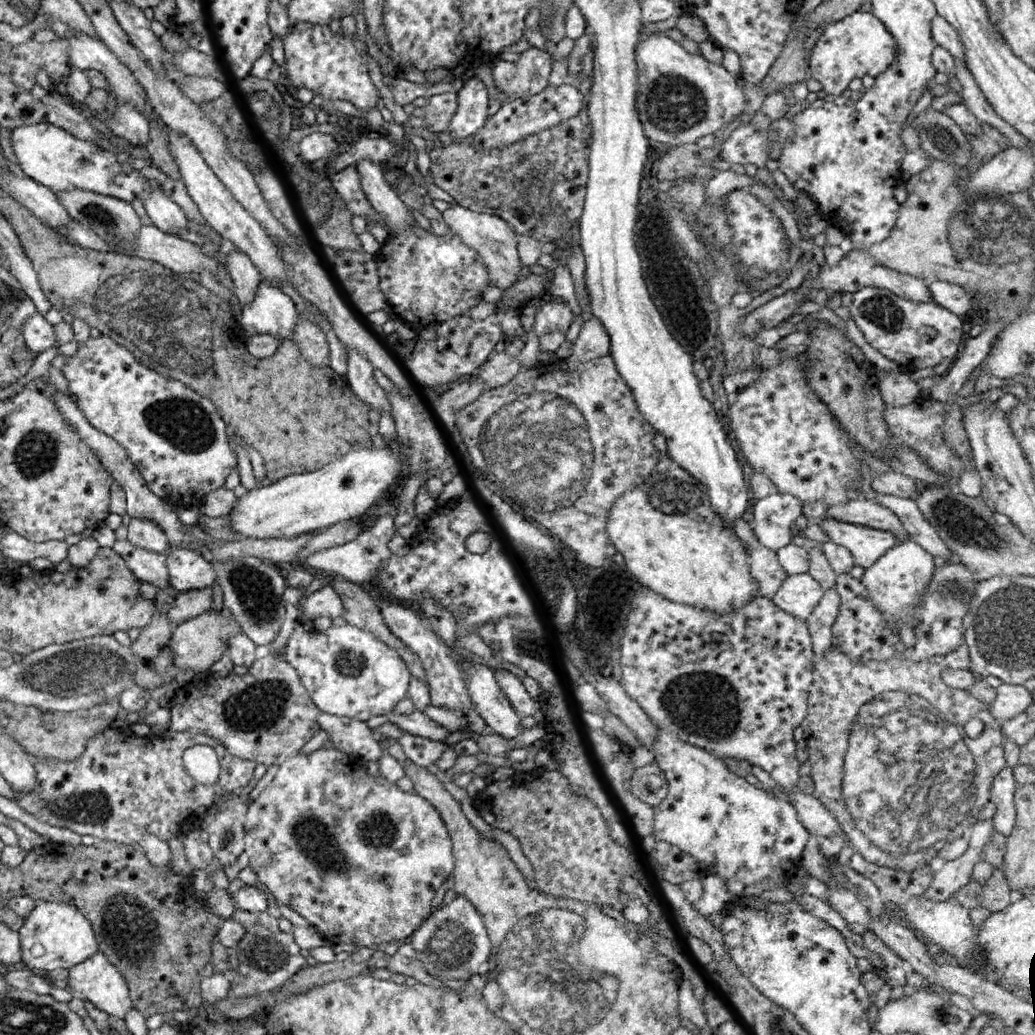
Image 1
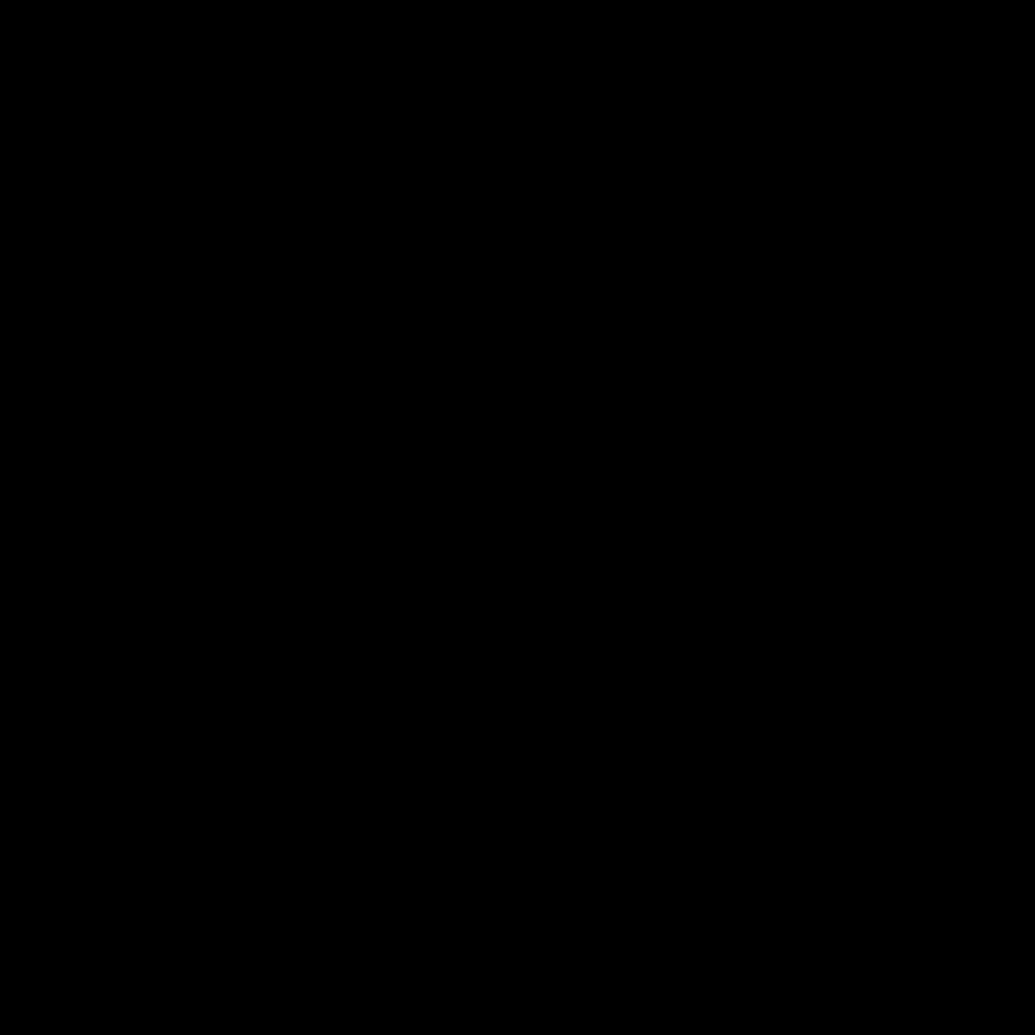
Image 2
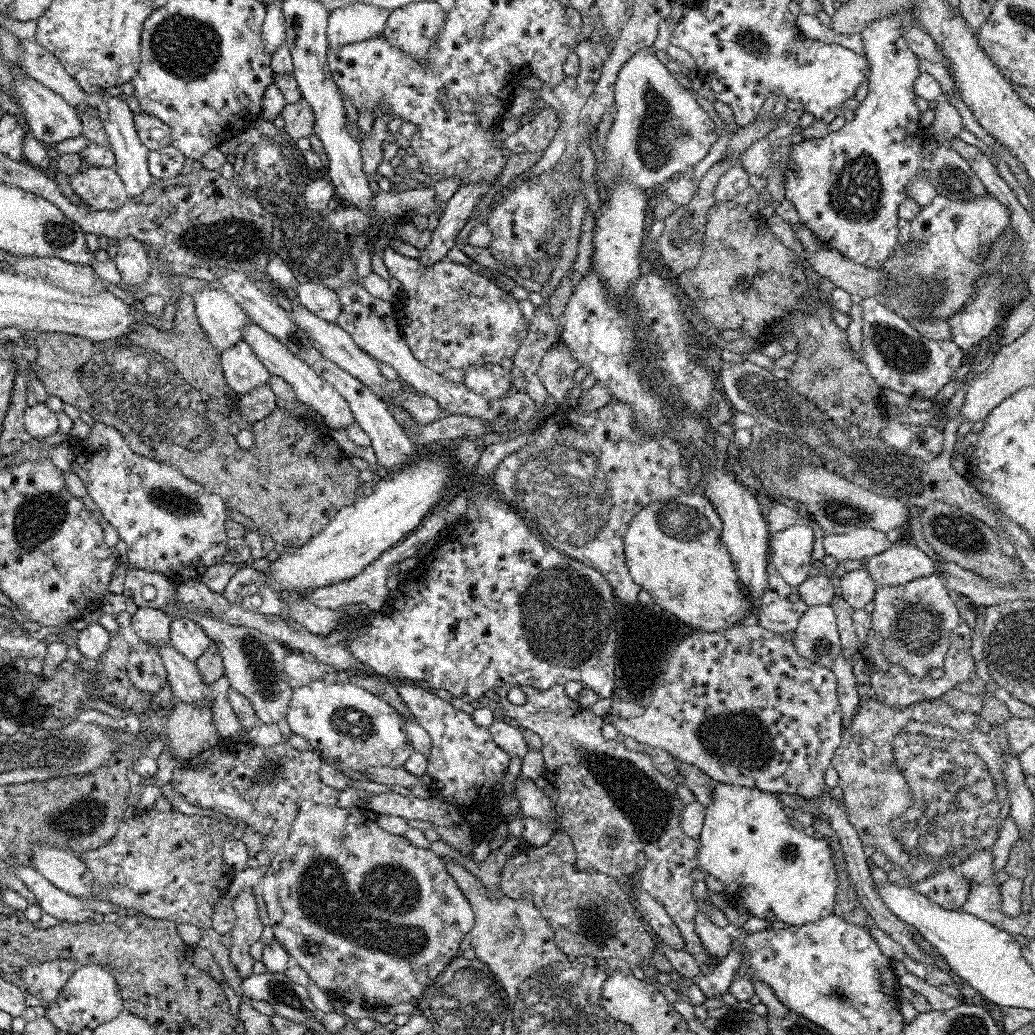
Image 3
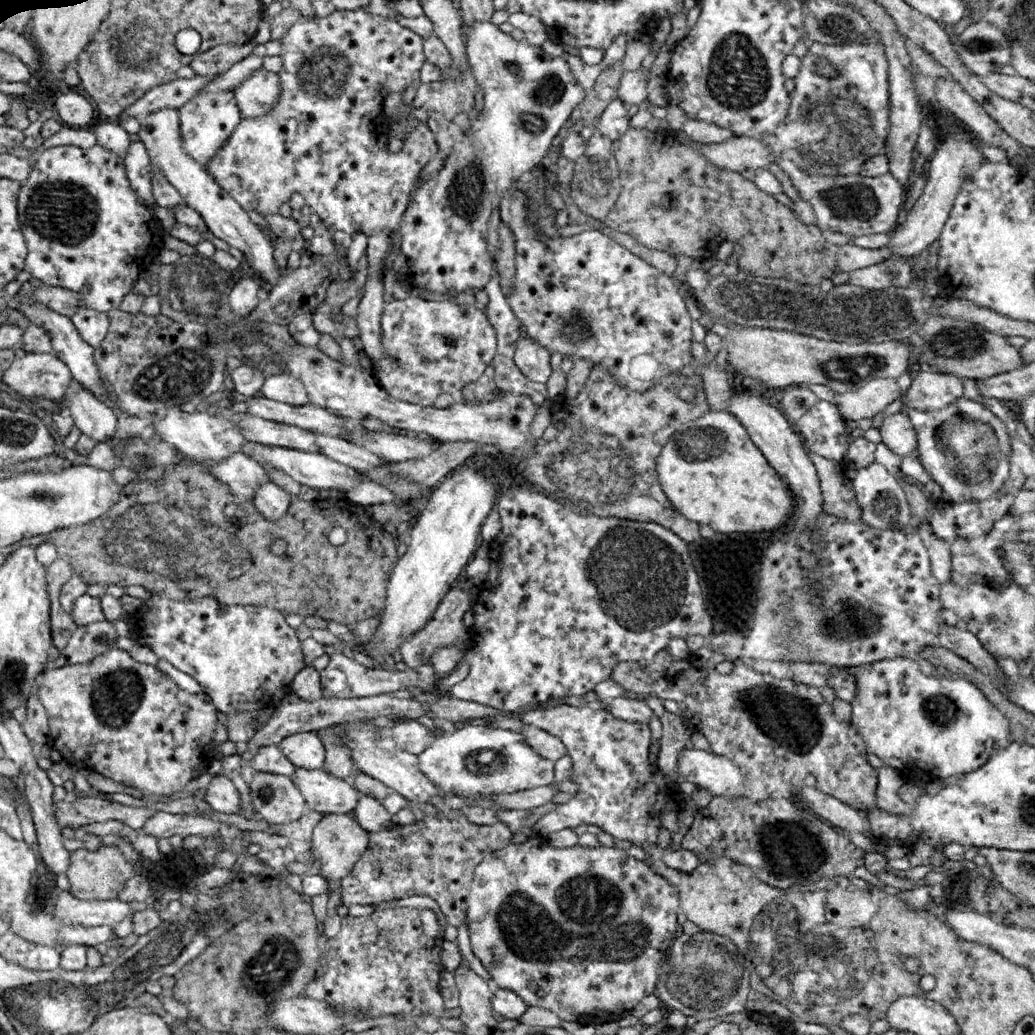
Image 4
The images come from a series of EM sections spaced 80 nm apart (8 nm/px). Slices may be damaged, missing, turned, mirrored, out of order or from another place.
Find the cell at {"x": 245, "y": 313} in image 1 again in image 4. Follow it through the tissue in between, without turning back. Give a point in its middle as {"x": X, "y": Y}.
{"x": 244, "y": 475}

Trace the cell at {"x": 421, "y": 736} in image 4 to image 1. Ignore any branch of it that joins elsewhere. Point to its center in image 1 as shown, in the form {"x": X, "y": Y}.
{"x": 322, "y": 603}

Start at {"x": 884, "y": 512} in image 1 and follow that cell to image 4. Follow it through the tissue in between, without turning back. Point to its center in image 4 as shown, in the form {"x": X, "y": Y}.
{"x": 869, "y": 401}

